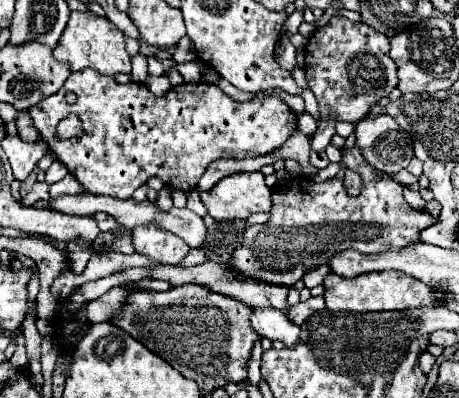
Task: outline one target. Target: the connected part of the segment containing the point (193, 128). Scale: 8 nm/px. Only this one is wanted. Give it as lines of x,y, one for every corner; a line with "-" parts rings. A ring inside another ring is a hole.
97,71
71,73
65,85
57,93
33,105
29,109
29,115
47,141
49,149
53,149
57,159
69,169
69,173
81,183
85,191
91,195
109,195
115,199
131,199
135,189
145,185
151,177
159,177
171,189
189,193
197,187
207,165
215,159
247,159
267,155
279,149
297,129
295,111
291,111
285,101
277,97
255,97
253,101
239,103
209,83
183,83
169,89
165,97
155,97
143,83
131,81
127,85
119,85
113,81
113,77
97,75
-
69,91
77,95
77,101
73,105
65,101
65,95
-
69,113
75,113
83,121
81,133
71,139
57,139
55,127

